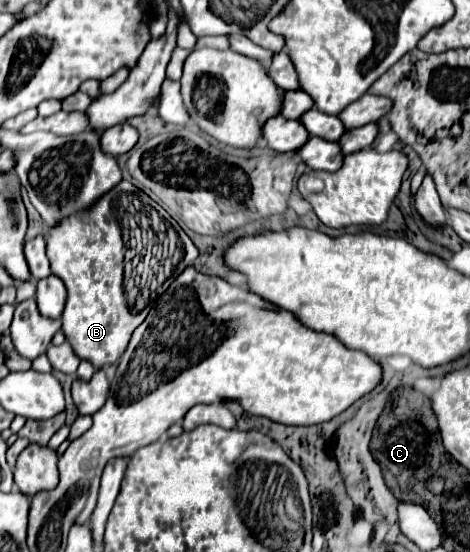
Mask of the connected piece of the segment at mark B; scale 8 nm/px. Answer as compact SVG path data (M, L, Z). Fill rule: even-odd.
M108 191L88 209L82 209L76 215L60 219L58 225L46 231L46 251L52 273L60 277L68 289L68 301L62 313L62 331L66 335L66 341L72 345L74 353L80 359L88 359L96 369L108 363L116 363L118 357L126 351L134 329L146 319L146 313L132 313L126 303L126 291L122 285L126 245L122 239L120 223L116 223L116 215L112 215L112 199L114 199L112 193L114 191Z

